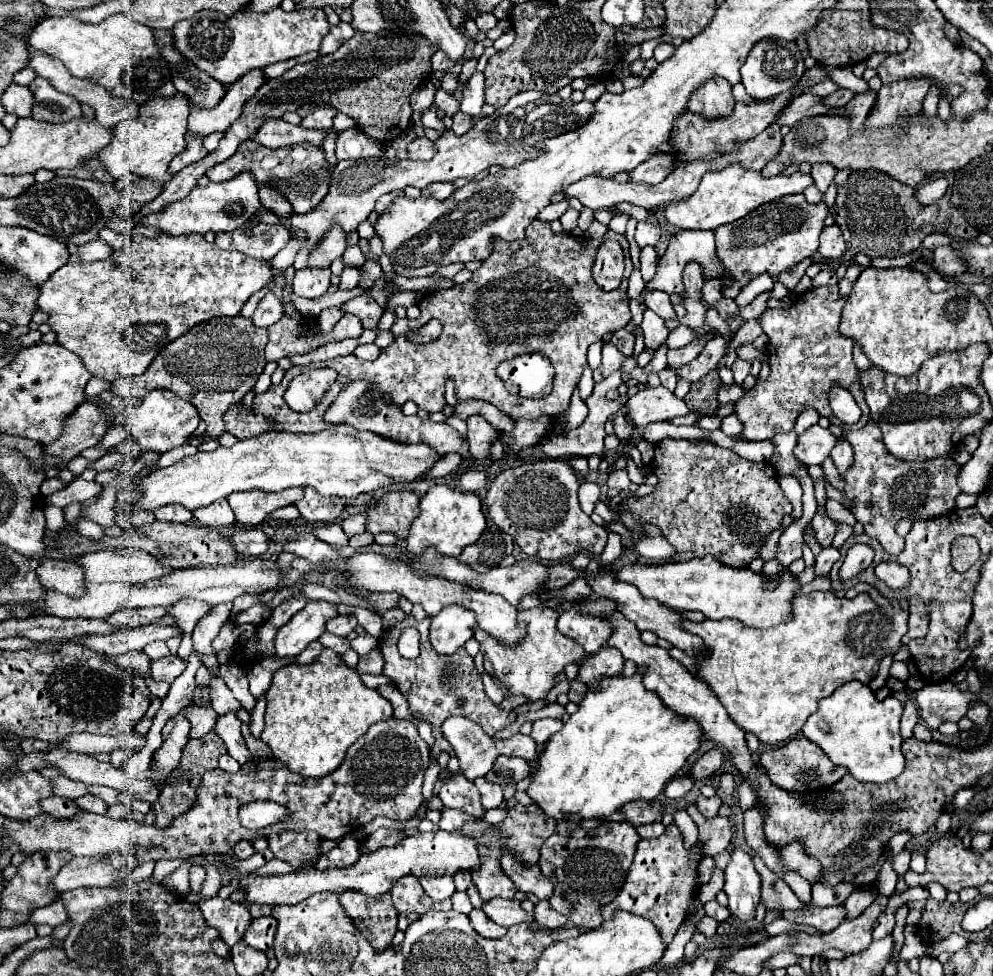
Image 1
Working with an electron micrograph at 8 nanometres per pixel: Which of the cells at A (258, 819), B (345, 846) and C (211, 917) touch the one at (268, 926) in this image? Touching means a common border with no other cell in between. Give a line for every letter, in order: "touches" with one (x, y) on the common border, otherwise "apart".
A: apart
B: apart
C: touches (246, 928)

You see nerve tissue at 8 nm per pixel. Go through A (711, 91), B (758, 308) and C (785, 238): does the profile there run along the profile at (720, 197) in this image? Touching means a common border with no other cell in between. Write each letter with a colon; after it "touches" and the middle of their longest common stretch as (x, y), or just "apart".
A: apart
B: apart
C: touches (756, 208)

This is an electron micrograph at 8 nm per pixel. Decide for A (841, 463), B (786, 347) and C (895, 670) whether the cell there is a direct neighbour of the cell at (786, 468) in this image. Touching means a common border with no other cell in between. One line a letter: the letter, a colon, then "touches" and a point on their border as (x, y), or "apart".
A: apart
B: touches (778, 431)
C: apart

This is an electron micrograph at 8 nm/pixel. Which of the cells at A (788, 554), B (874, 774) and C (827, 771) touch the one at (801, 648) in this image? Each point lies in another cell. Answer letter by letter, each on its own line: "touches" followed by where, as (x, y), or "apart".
A: apart
B: touches (829, 695)
C: touches (787, 741)

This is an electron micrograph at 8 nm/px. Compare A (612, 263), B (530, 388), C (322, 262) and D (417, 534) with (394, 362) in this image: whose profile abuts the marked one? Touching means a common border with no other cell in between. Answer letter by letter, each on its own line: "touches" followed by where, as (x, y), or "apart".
A: touches (593, 265)
B: touches (521, 355)
C: apart
D: apart

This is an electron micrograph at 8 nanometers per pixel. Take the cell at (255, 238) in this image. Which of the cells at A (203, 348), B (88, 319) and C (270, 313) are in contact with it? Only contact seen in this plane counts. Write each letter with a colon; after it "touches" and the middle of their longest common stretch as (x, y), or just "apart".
A: apart
B: touches (240, 252)
C: apart

